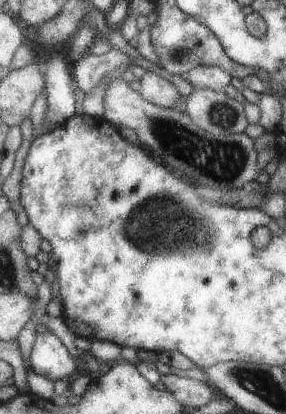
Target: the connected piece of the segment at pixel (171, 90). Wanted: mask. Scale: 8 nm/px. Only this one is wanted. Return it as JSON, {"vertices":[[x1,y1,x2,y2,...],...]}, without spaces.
{"vertices":[[155,71,140,72,134,87,143,99,158,106,172,108,178,100,185,99,173,83]]}

